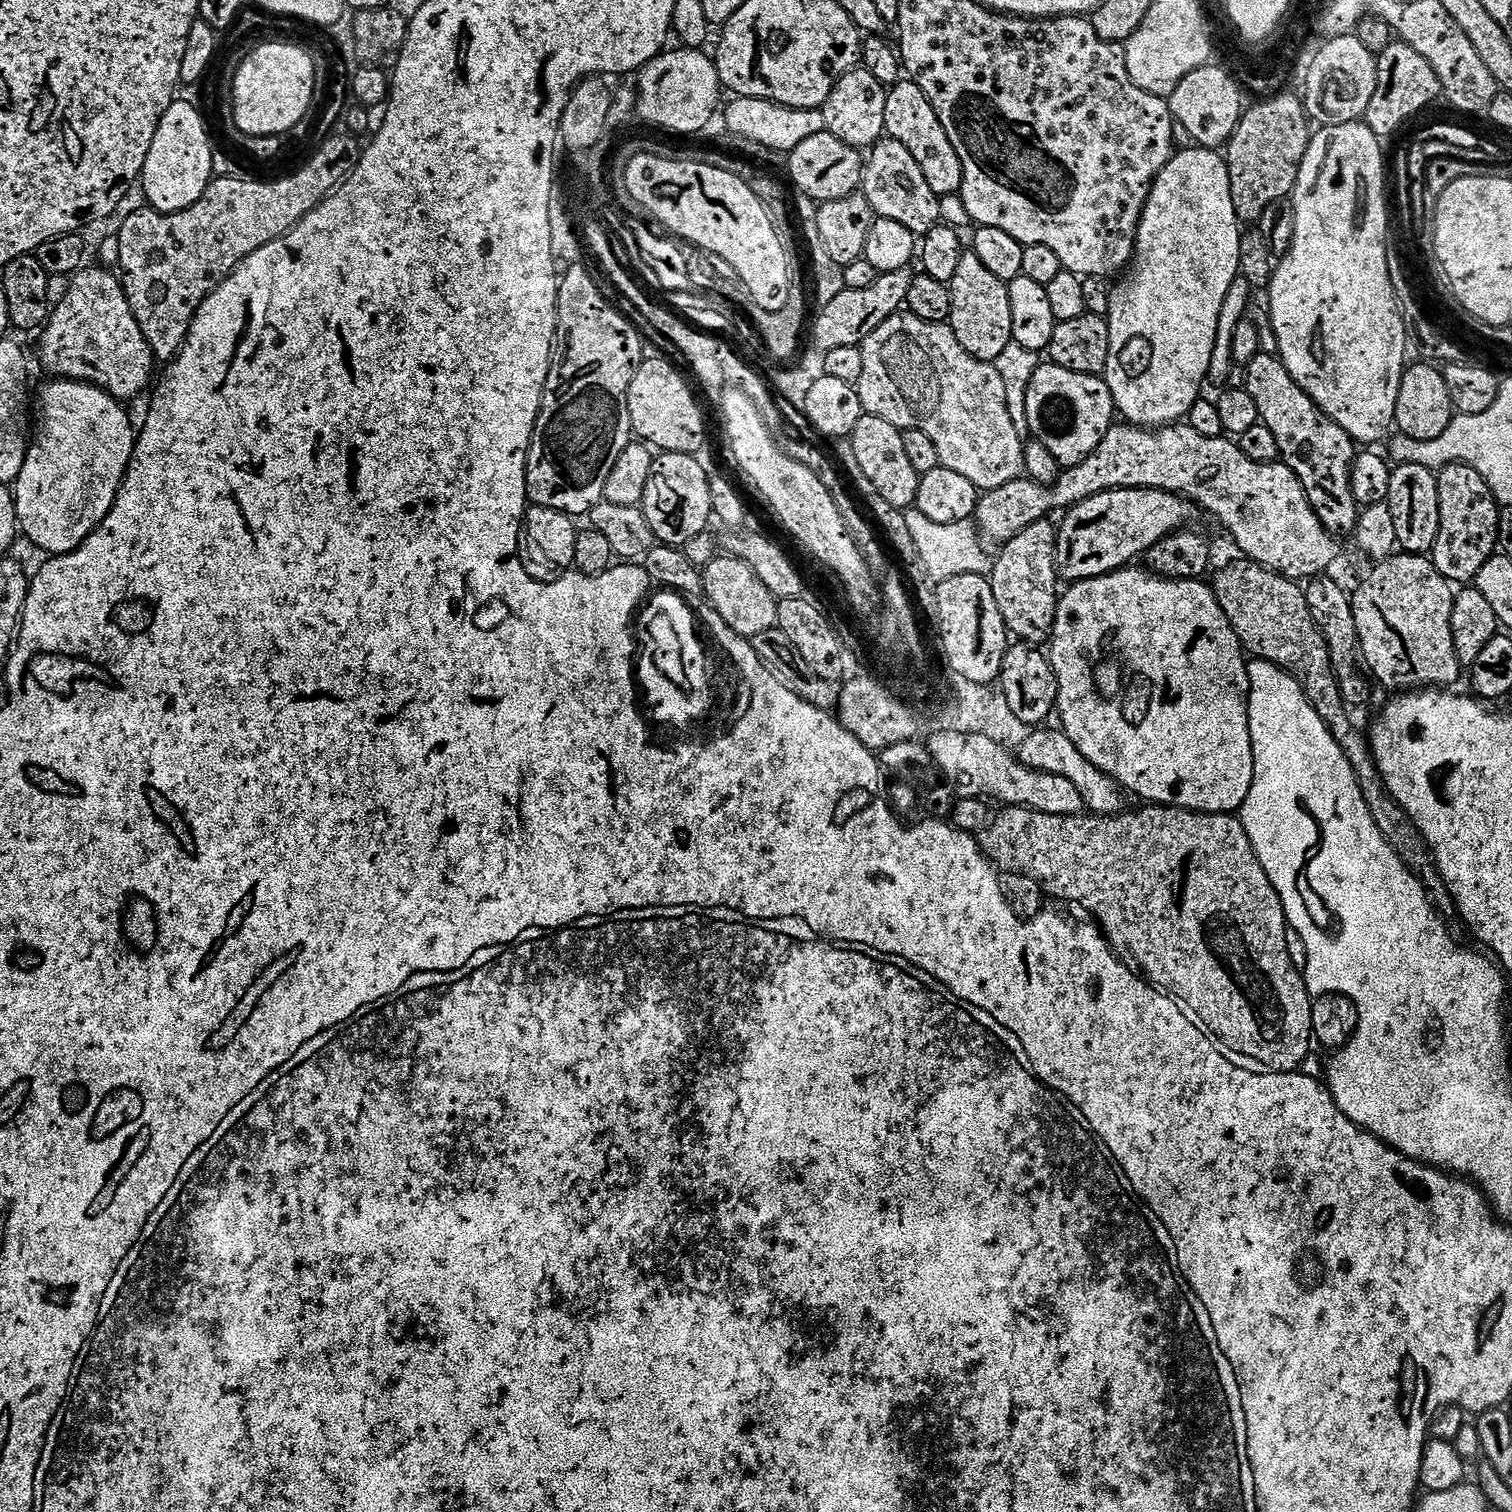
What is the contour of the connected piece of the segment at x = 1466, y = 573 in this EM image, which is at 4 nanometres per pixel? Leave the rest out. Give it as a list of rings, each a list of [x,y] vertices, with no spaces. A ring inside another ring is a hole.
[[[1448,464],[1448,470],[1439,469],[1439,473],[1444,475],[1444,480],[1437,478],[1438,494],[1444,492],[1444,521],[1440,523],[1438,538],[1433,546],[1430,559],[1436,565],[1436,569],[1444,576],[1444,579],[1456,586],[1464,586],[1475,581],[1478,570],[1486,566],[1486,562],[1491,560],[1498,548],[1500,539],[1500,510],[1501,505],[1496,503],[1496,495],[1490,490],[1490,486],[1468,464]]]

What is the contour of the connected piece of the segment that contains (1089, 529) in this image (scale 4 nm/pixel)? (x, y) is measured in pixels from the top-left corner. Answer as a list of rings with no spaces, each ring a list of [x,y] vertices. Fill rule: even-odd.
[[[1112,488],[1108,492],[1100,492],[1097,495],[1091,496],[1090,499],[1082,501],[1080,504],[1075,504],[1067,509],[1064,520],[1064,525],[1061,523],[1058,528],[1058,535],[1056,537],[1056,571],[1061,577],[1064,576],[1068,582],[1075,582],[1084,579],[1092,579],[1095,576],[1105,576],[1108,573],[1123,569],[1125,566],[1131,565],[1131,560],[1135,556],[1143,557],[1149,548],[1154,547],[1159,540],[1163,540],[1165,536],[1172,535],[1173,532],[1181,531],[1185,527],[1184,524],[1188,520],[1188,504],[1187,499],[1181,498],[1174,492],[1163,492],[1157,488]]]

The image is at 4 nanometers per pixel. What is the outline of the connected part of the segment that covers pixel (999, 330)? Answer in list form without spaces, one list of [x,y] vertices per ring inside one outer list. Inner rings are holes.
[[[965,251],[964,257],[958,262],[958,270],[954,270],[954,278],[950,285],[952,289],[952,319],[950,321],[958,342],[971,356],[979,360],[995,362],[998,354],[1006,350],[1008,344],[1013,343],[1012,338],[1012,294],[1009,285],[1003,280],[994,278],[986,266],[976,257],[975,252]]]

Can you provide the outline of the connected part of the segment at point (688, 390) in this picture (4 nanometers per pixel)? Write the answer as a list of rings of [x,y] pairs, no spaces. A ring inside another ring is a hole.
[[[649,355],[647,358],[640,361],[640,369],[634,374],[634,382],[630,382],[630,386],[628,387],[628,399],[626,401],[626,412],[628,408],[628,420],[632,423],[632,432],[637,441],[643,442],[653,449],[659,450],[661,453],[665,452],[681,452],[682,454],[696,456],[700,454],[704,448],[704,412],[700,409],[700,404],[696,401],[696,396],[692,393],[692,388],[690,385],[684,381],[684,376],[679,372],[678,369],[675,368],[674,365],[671,364],[668,360],[663,360],[660,356],[652,356]]]

